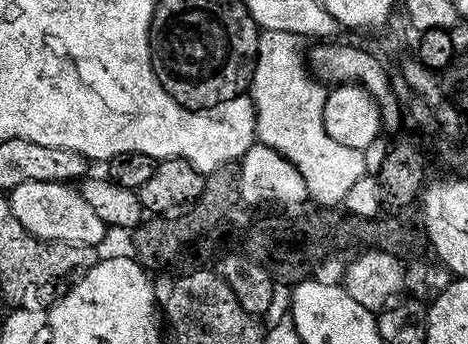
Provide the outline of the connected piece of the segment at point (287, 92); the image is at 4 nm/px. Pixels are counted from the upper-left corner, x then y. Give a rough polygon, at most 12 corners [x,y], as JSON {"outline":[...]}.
{"outline":[[263,31],[248,89],[257,143],[341,205],[367,153],[324,130],[303,37]]}

